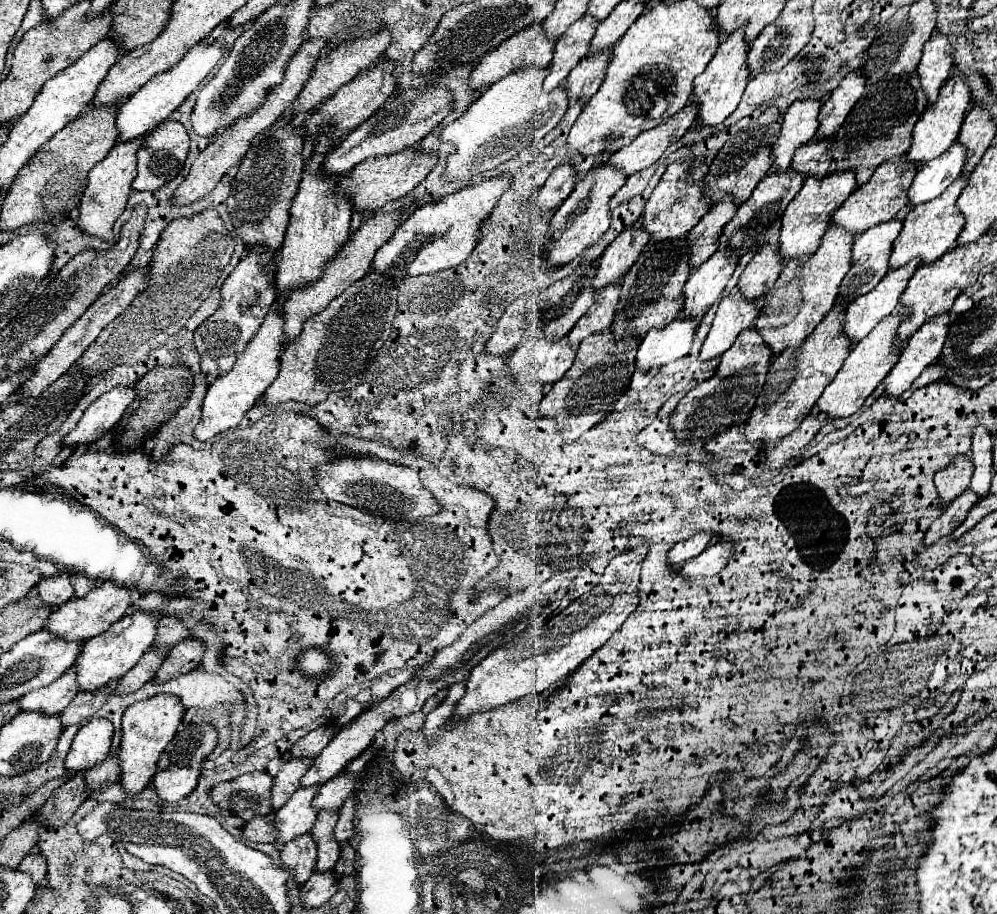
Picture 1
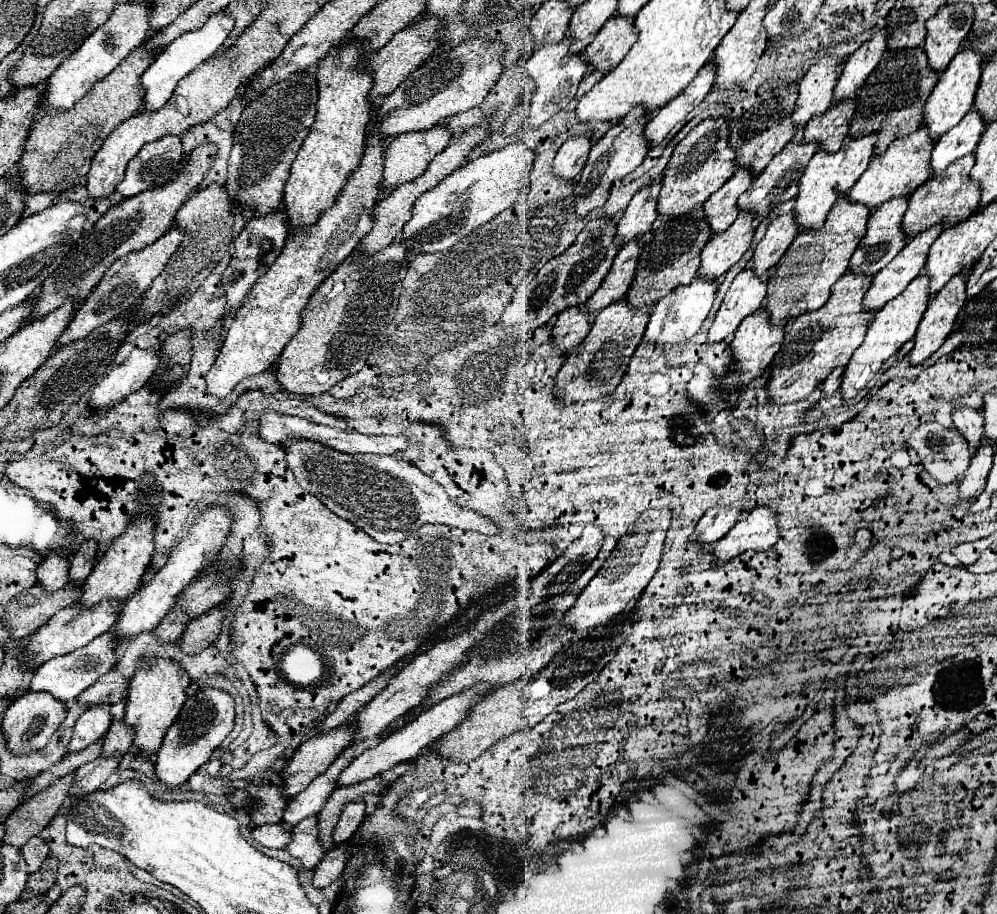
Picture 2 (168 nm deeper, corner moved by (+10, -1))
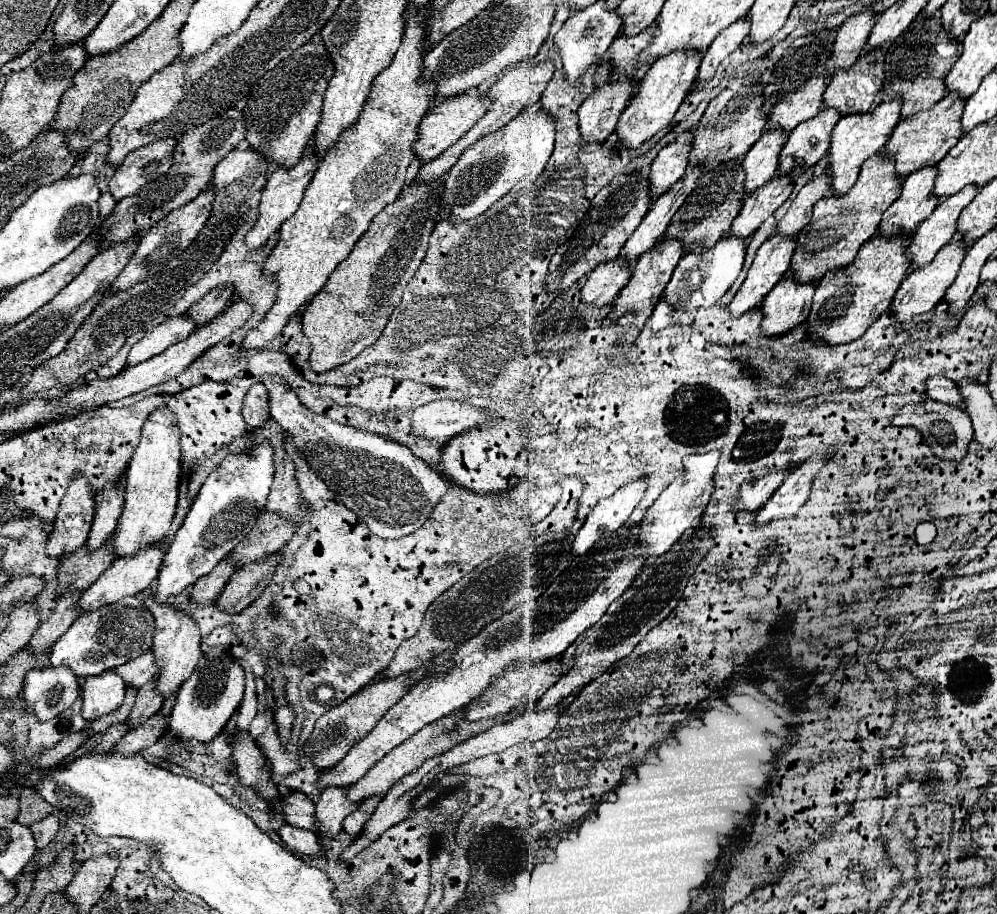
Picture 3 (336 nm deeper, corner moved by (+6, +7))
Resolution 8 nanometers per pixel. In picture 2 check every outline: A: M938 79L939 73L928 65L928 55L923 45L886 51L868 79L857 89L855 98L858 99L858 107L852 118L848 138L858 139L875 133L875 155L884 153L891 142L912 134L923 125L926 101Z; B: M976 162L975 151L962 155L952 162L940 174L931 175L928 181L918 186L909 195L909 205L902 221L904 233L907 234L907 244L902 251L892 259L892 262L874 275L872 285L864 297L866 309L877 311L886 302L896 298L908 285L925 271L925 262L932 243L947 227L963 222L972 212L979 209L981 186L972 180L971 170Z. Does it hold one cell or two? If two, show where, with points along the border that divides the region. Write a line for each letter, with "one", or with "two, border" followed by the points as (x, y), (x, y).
A: one
B: two, border (946, 227), (940, 222), (935, 223), (908, 238)

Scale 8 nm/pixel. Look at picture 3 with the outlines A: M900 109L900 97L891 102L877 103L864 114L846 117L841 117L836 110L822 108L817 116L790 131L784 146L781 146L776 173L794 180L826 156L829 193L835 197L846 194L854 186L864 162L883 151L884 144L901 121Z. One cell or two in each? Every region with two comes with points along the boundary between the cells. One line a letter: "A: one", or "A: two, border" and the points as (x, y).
A: two, border (840, 116), (830, 132), (826, 155)

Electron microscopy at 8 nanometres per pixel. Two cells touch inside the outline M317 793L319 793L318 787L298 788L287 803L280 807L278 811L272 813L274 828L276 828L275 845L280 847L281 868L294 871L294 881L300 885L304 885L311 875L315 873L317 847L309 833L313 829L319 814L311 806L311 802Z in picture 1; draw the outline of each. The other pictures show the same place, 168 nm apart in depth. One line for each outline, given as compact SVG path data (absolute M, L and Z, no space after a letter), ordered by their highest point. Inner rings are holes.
M318 787L298 788L287 803L272 813L274 828L276 828L276 846L284 846L284 844L310 833L319 814L311 806L317 793L319 793Z
M310 834L298 837L280 848L281 868L294 871L294 881L304 885L315 873L317 847Z

